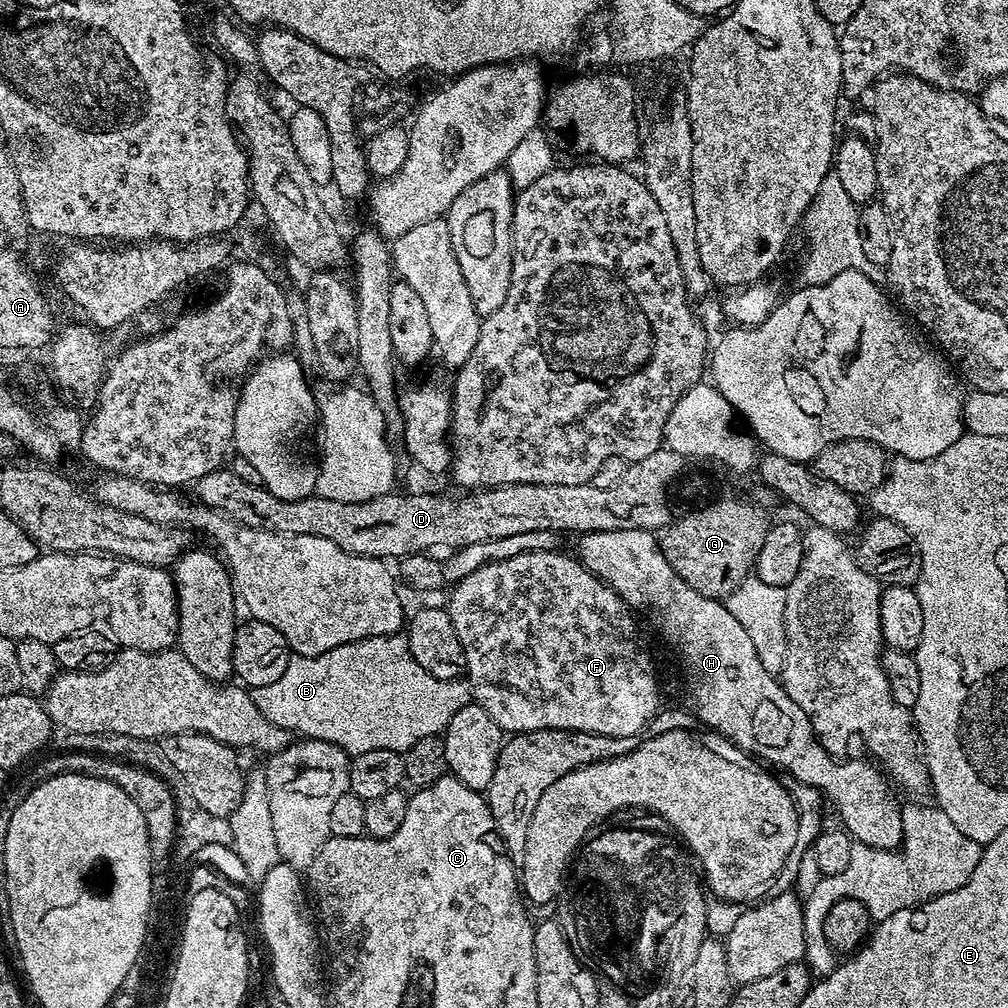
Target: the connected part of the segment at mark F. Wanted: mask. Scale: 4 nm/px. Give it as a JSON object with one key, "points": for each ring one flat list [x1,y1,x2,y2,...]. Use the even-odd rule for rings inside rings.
{"points":[[527,552,514,558,497,560,491,564,483,564,474,574,462,578,451,589,452,597,446,601,450,614,450,622,454,622,454,630,458,630,458,638,462,642,462,650,466,650,466,679,472,688,472,699,480,704,494,718,494,722,505,734,517,732,537,732,547,728,570,730,571,732,589,732,614,738,632,740,639,737,644,727,656,716,660,708,660,684,656,681,656,668,648,657,646,649,640,645,636,637,636,620,624,599,616,591,598,579,589,568,585,568,579,559,564,556,558,552]]}

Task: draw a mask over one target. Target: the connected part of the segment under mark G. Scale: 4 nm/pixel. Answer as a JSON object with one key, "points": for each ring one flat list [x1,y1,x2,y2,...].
{"points":[[720,498,713,504,705,503,705,508,697,512,688,512,685,516,678,515,659,533,660,548,666,554,666,562,678,573,684,581,698,594,711,600,723,601,739,586,742,581,753,575,756,559,762,550,762,542,766,542,766,534,770,527,769,513,759,504,752,503,751,499]]}

